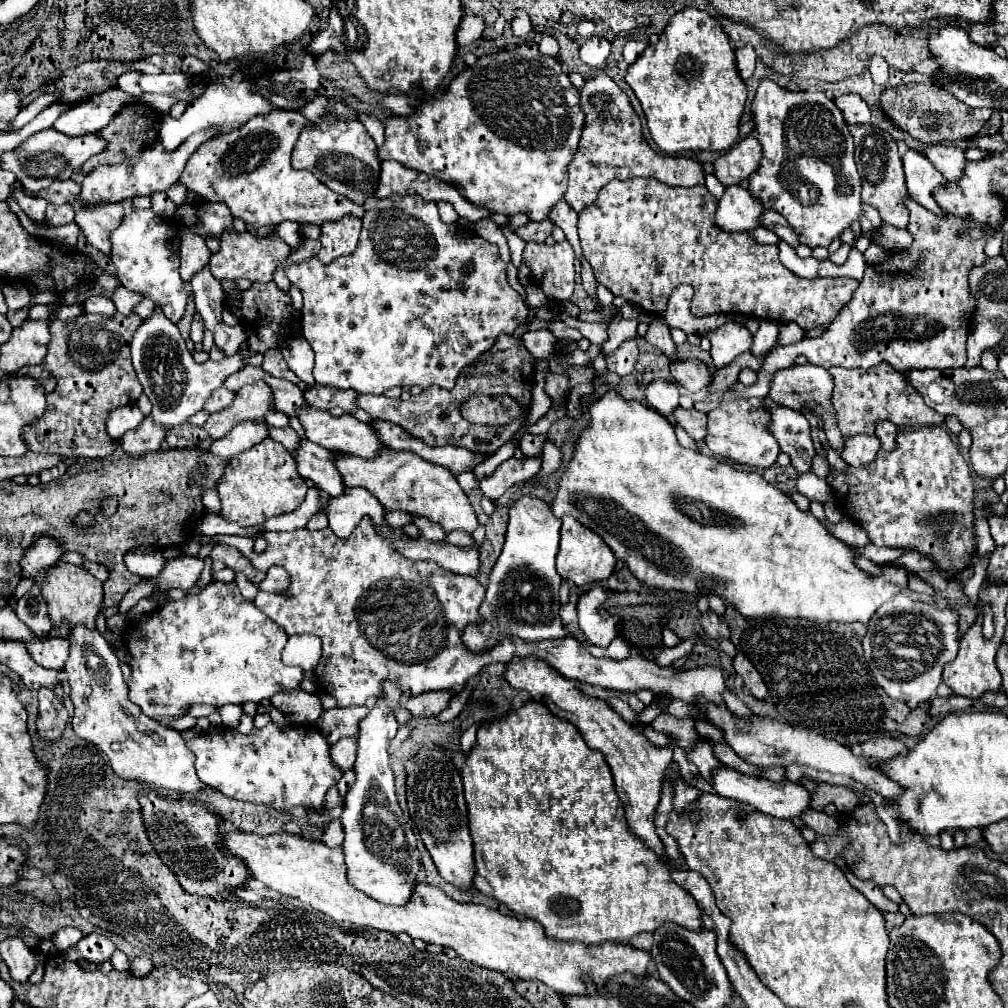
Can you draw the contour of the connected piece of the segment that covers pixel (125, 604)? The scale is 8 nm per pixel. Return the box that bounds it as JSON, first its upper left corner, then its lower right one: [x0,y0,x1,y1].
[120,556,202,614]

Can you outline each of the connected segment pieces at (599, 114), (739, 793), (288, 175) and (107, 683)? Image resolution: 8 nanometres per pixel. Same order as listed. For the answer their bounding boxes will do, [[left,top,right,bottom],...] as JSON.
[[564,74,704,212],[712,766,810,820],[180,110,364,228],[64,624,204,792]]

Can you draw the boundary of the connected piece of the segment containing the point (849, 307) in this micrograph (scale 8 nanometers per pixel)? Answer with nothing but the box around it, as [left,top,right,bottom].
[724,198,986,402]

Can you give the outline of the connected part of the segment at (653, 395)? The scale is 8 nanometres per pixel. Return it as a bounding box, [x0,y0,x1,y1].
[646,378,678,416]

